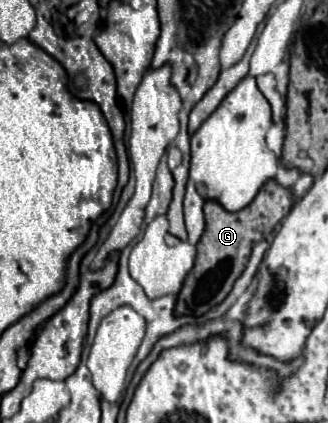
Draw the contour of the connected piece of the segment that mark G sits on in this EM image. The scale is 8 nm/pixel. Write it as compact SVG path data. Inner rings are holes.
M267 181L253 203L237 213L225 211L219 203L205 203L205 233L197 243L197 257L191 273L187 275L183 289L175 303L175 317L193 315L201 317L207 311L215 309L231 291L233 281L243 273L247 259L251 255L251 247L257 241L263 241L271 235L275 225L289 213L293 205L293 195L287 189L281 189L275 181Z

